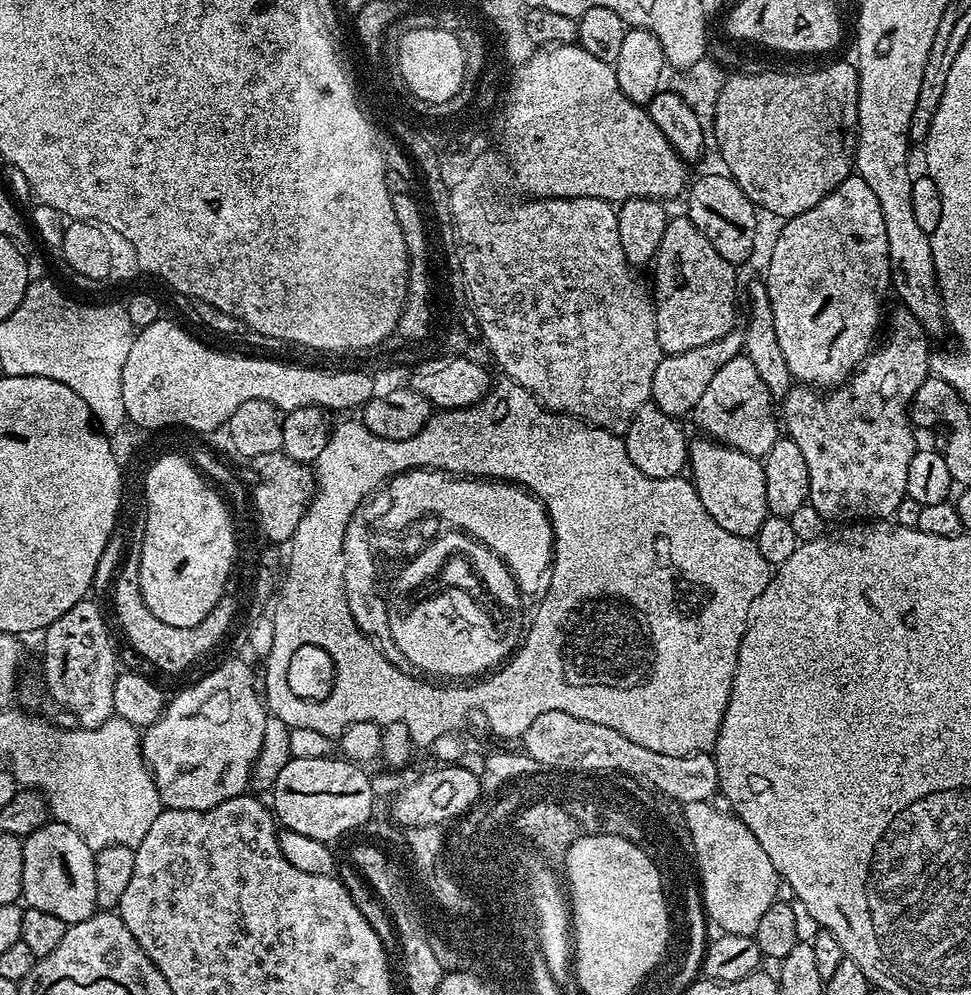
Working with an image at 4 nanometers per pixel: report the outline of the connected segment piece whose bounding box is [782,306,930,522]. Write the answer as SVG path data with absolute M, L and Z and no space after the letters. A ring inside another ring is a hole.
M896 306L892 312L892 325L888 328L888 344L873 347L847 384L827 394L821 394L811 386L793 386L784 397L782 424L788 427L787 439L798 442L798 450L802 450L802 458L806 458L806 470L810 474L808 499L824 521L875 522L897 515L906 495L910 458L914 458L918 451L910 405L918 386L922 386L930 374L928 343L929 334L918 318L911 316L907 308Z

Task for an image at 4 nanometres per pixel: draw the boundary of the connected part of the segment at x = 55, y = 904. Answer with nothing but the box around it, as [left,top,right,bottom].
[22,822,97,925]

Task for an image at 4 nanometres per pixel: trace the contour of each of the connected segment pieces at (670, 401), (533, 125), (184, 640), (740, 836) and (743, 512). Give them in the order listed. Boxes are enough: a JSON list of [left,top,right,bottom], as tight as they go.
[[651,330,743,418],[503,43,689,202],[112,538,238,672],[686,801,782,936],[688,438,770,538]]

